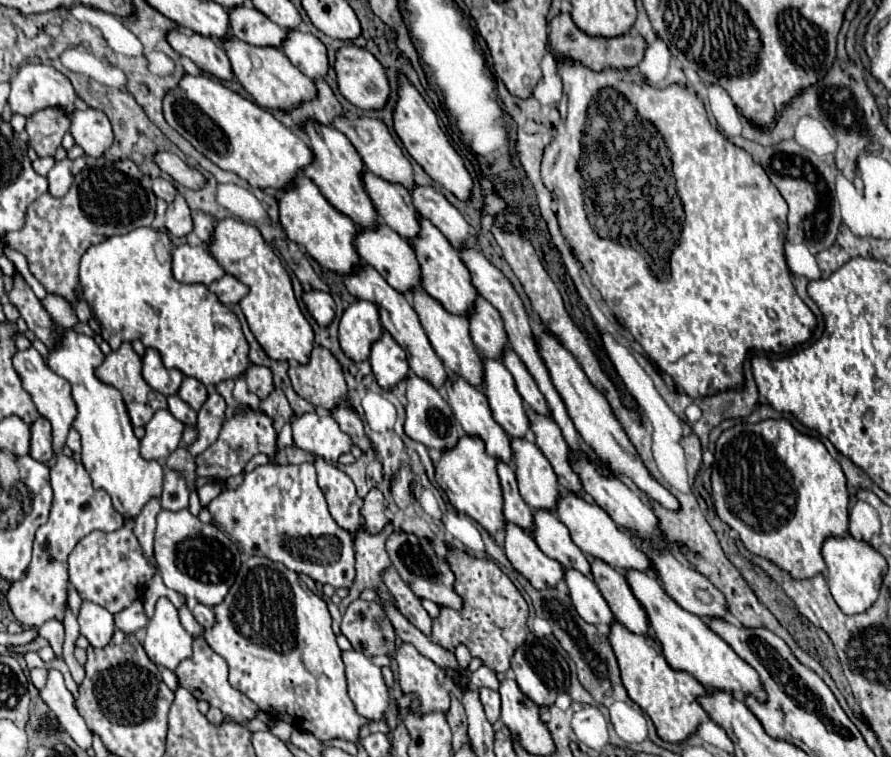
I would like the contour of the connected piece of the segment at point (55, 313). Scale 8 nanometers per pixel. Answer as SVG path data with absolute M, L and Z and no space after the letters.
M47 292L47 296L41 300L41 306L51 316L55 328L63 330L57 334L55 346L49 350L45 362L53 372L71 384L71 396L77 404L77 418L73 422L73 428L81 436L83 466L89 472L93 486L105 490L111 496L115 510L123 518L135 518L153 496L159 496L163 484L163 466L155 460L141 458L139 440L133 434L131 418L127 414L121 392L95 376L95 368L105 360L105 354L93 338L75 332L75 324L79 320L73 304L63 296Z

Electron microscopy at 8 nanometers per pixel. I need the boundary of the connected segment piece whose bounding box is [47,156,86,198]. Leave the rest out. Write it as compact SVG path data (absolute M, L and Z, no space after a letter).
M84 156L74 160L70 160L69 158L59 160L59 162L51 168L51 172L47 174L47 178L49 178L49 192L55 194L57 198L63 196L63 194L67 194L67 190L69 190L73 178L81 172L85 166L86 158Z

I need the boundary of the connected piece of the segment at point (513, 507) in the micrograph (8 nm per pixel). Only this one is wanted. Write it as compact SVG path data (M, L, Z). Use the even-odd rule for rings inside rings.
M497 462L497 464L499 464L499 478L501 478L501 488L503 488L503 498L505 498L505 508L503 510L505 510L507 522L517 524L525 532L533 532L533 512L519 494L515 470L511 466L507 466L505 462Z

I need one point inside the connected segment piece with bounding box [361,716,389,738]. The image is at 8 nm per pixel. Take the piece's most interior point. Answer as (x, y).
(381, 725)

